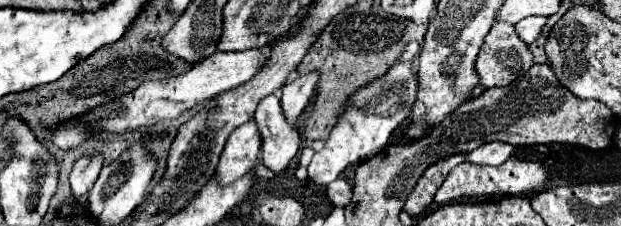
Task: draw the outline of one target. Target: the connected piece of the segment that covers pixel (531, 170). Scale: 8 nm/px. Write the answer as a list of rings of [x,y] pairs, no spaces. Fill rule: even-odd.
[[[510,157],[508,161],[504,161],[500,167],[482,167],[482,165],[468,165],[468,163],[460,163],[456,165],[446,181],[442,183],[442,187],[436,191],[434,201],[436,203],[450,203],[454,199],[460,197],[478,197],[478,195],[518,195],[524,191],[534,191],[538,185],[544,183],[546,171],[540,163],[532,163],[532,161],[522,161],[518,157]]]

